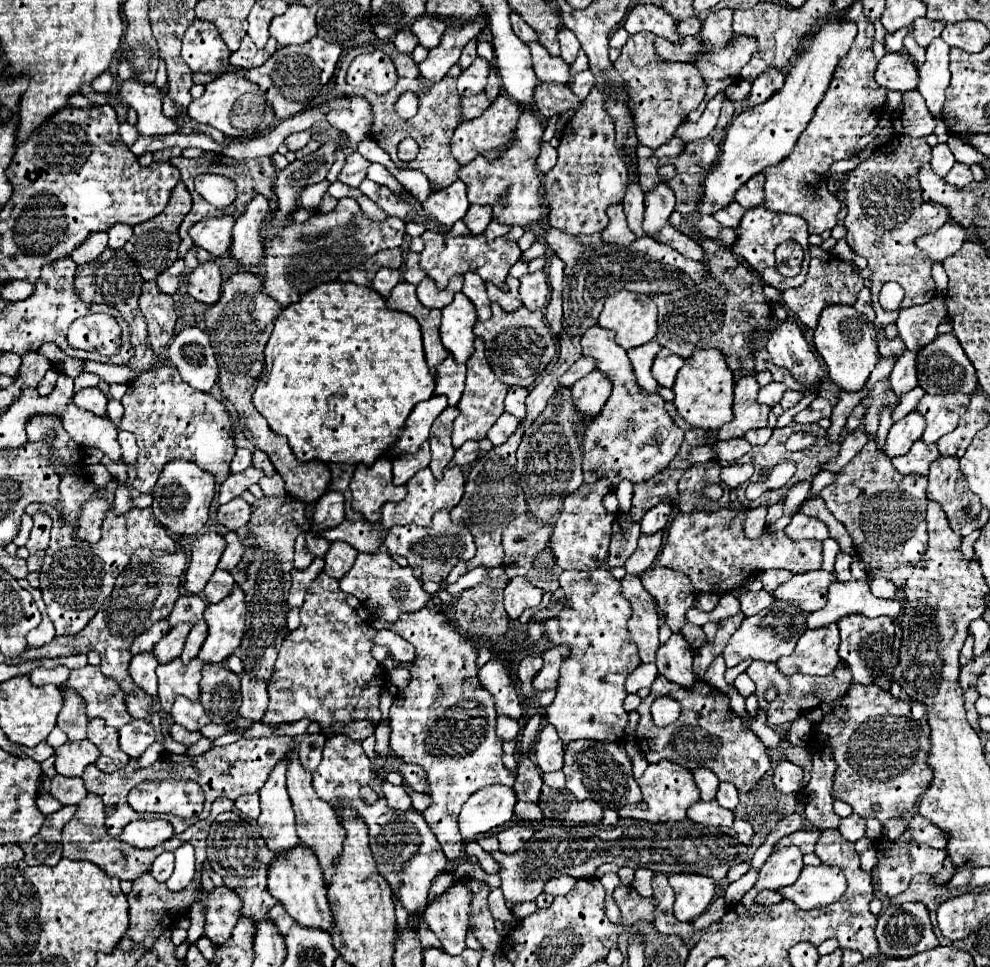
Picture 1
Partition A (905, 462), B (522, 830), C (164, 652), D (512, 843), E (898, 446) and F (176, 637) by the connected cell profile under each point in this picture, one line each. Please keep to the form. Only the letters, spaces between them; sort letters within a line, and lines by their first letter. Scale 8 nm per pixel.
A
B D
C F
E

